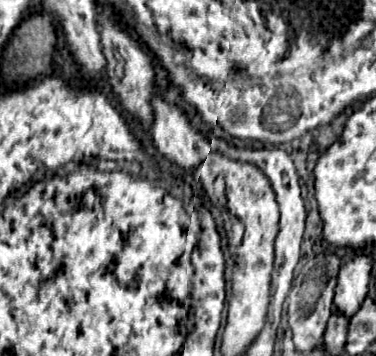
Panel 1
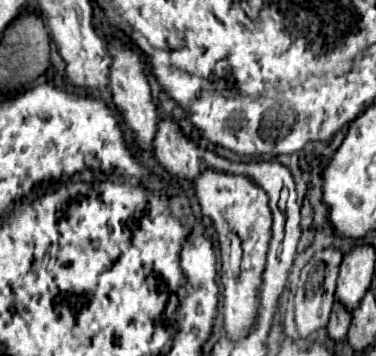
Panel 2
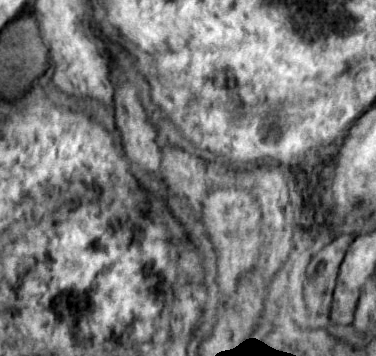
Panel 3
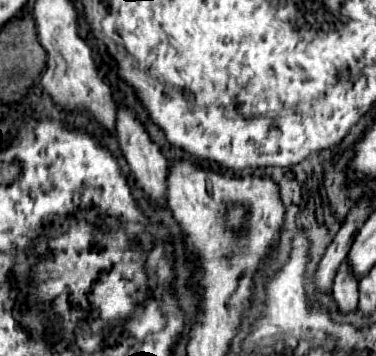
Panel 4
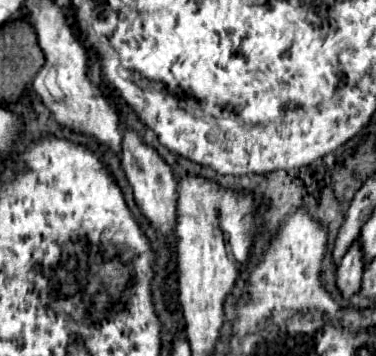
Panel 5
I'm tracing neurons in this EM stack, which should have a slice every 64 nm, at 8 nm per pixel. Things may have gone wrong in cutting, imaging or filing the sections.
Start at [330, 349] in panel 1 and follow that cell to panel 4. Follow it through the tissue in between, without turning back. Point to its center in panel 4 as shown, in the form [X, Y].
[345, 292]

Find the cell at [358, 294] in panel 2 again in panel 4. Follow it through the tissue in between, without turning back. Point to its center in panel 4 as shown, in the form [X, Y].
[375, 240]

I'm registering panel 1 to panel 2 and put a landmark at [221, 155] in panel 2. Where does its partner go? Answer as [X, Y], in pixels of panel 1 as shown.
[222, 150]

